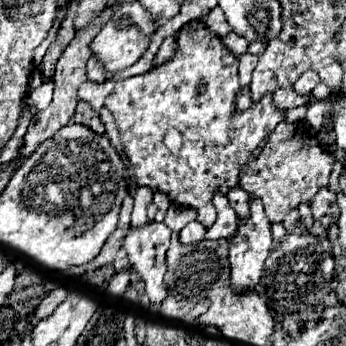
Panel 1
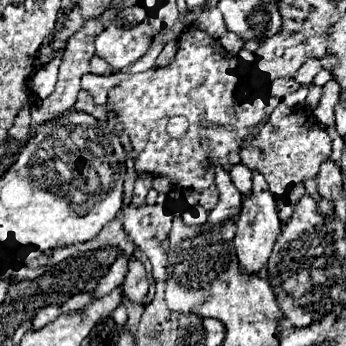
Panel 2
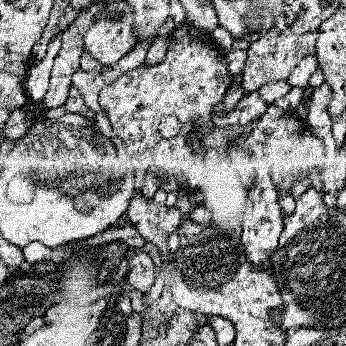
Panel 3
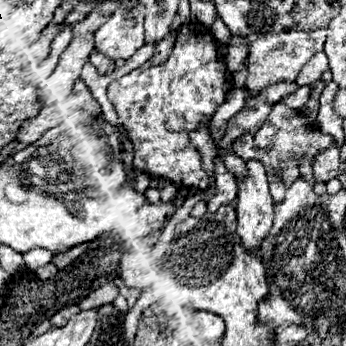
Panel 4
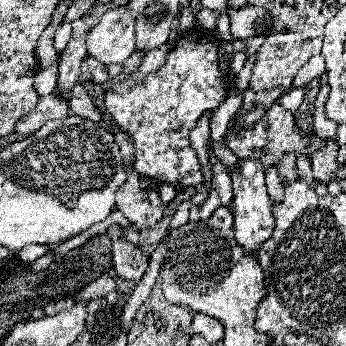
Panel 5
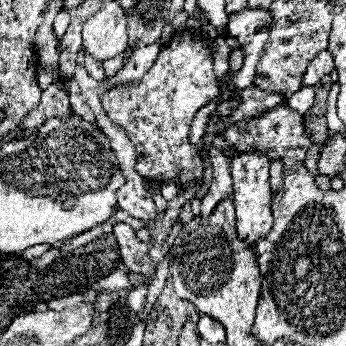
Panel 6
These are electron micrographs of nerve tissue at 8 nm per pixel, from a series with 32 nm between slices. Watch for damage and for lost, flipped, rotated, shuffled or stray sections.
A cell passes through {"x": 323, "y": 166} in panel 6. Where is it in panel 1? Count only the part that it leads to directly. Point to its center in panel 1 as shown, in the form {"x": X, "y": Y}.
{"x": 325, "y": 208}

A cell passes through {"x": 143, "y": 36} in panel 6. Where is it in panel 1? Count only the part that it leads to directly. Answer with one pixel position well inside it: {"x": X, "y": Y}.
{"x": 160, "y": 1}

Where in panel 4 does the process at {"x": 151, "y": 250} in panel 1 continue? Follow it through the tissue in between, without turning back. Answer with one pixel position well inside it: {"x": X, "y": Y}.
{"x": 141, "y": 220}

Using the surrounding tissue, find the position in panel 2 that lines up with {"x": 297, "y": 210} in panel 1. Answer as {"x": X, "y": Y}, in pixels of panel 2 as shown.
{"x": 303, "y": 192}

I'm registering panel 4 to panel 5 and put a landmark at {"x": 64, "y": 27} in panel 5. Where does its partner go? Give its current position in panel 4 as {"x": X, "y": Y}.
{"x": 64, "y": 26}

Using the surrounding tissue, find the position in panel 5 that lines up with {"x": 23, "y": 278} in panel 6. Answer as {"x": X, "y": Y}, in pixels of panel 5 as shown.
{"x": 24, "y": 280}

